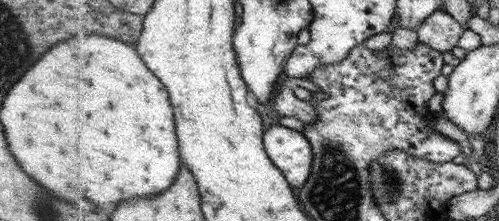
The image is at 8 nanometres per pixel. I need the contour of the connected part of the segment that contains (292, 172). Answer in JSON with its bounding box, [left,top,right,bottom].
[265,124,315,188]

